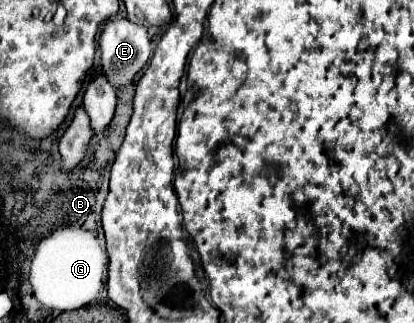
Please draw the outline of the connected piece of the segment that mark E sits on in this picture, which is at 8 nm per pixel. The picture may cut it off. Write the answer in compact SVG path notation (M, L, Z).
M111 18L105 22L105 30L99 38L101 48L101 68L105 78L115 86L115 90L133 84L135 76L145 68L151 58L151 40L145 26L137 26L127 18Z

